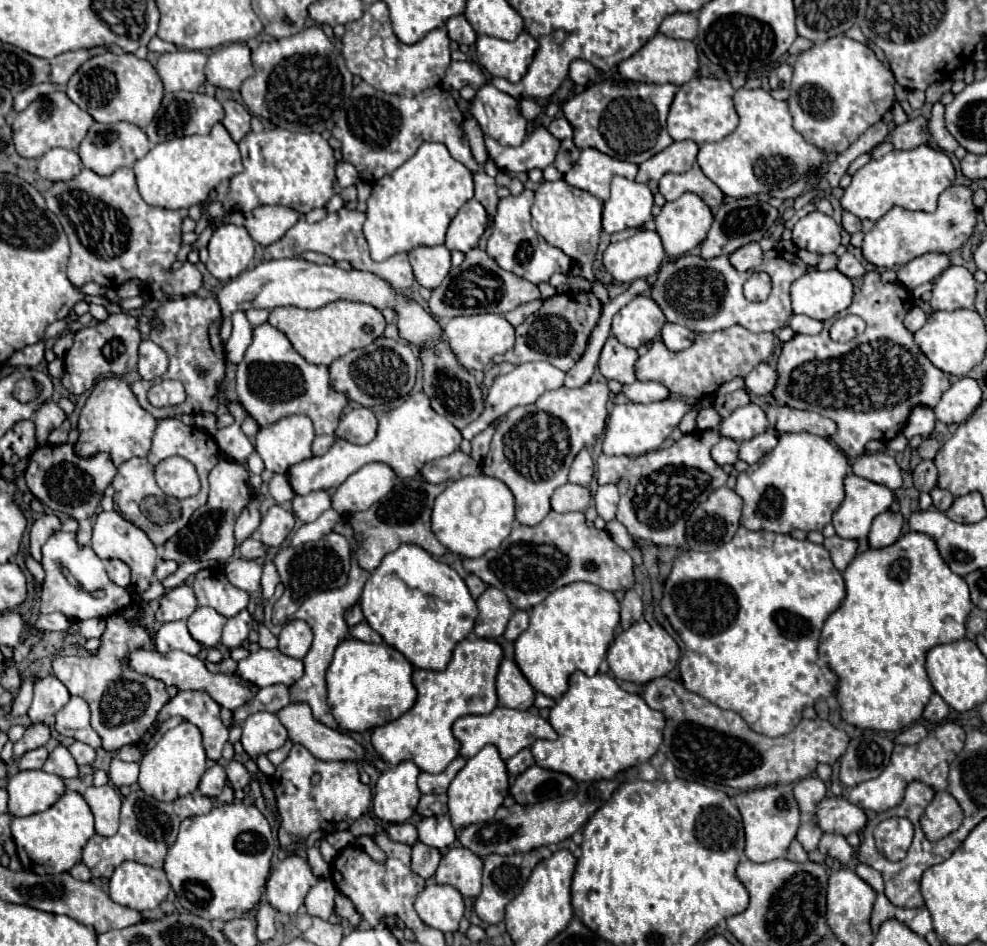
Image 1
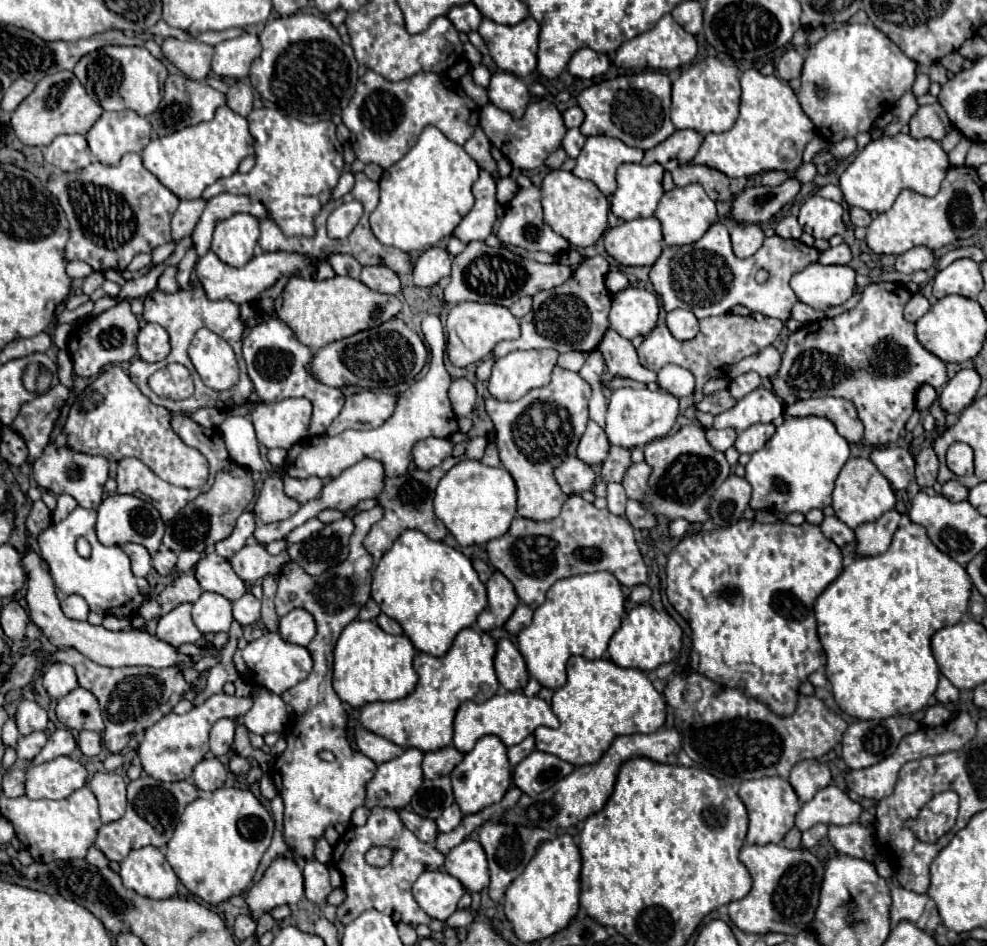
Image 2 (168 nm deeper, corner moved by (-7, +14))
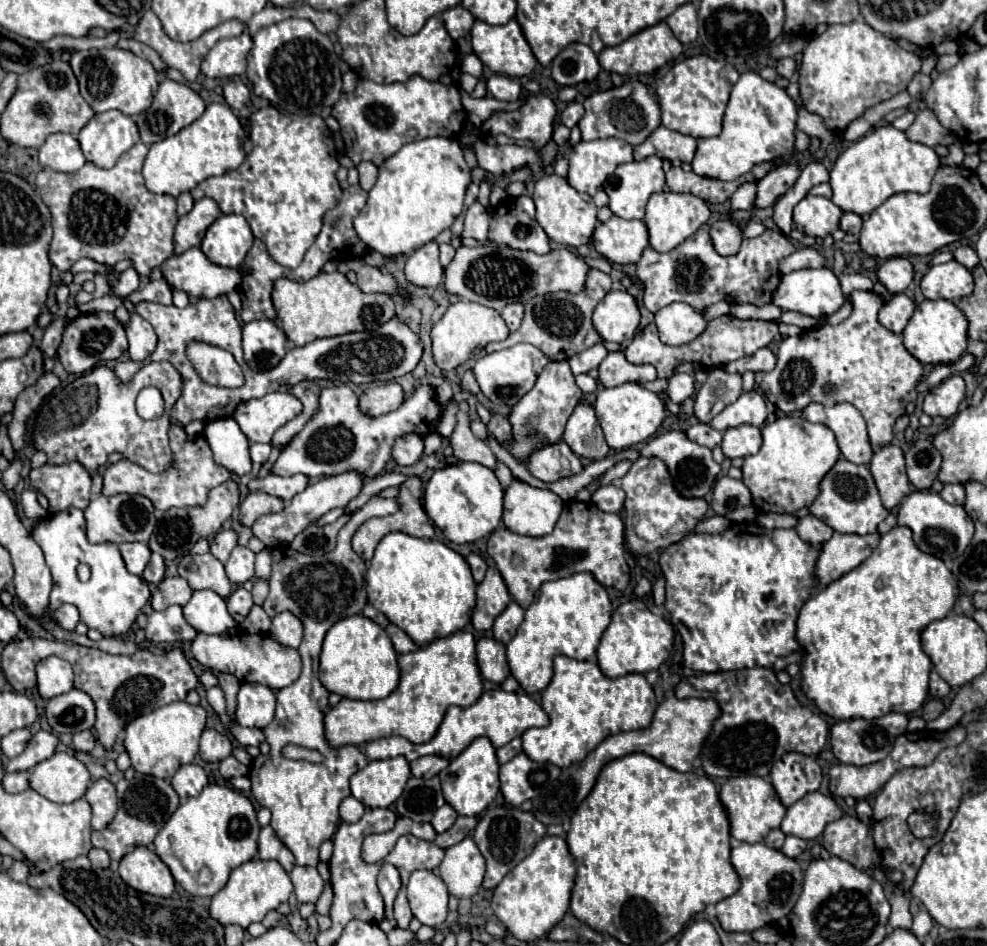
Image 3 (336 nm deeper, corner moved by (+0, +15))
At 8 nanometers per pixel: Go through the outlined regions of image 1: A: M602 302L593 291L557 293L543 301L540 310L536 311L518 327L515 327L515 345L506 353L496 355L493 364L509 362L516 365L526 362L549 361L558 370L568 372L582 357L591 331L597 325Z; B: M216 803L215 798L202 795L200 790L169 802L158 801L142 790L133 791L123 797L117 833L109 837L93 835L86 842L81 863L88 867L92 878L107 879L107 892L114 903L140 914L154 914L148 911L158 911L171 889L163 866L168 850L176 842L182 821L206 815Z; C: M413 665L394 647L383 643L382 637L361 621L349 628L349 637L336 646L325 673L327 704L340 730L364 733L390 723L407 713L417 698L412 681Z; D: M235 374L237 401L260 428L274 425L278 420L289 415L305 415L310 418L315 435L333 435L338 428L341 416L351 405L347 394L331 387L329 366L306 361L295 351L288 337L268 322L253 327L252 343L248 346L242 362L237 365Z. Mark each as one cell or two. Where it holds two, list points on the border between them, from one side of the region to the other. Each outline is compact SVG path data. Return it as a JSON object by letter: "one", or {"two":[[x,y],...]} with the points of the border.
{"A":"one","B":{"two":[[162,868],[149,866],[135,860],[124,860],[107,879]]},"C":{"two":[[349,637],[358,638],[366,642],[382,642]]},"D":"one"}

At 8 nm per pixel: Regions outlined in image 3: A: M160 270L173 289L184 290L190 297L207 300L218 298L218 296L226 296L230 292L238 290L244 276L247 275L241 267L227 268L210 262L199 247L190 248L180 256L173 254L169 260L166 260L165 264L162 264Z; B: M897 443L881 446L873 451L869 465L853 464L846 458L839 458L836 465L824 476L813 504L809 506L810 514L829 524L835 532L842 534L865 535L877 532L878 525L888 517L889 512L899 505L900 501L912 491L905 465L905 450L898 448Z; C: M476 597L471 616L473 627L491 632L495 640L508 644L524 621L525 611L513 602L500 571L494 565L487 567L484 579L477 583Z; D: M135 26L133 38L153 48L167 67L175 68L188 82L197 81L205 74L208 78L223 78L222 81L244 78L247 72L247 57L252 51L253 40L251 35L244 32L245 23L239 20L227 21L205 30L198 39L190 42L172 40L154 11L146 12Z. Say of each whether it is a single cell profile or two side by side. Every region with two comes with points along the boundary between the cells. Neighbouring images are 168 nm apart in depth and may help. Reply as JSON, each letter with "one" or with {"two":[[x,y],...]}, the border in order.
{"A":"one","B":{"two":[[868,465],[867,467],[873,477],[880,500],[889,511]]},"C":{"two":[[512,600],[493,621],[491,632]]},"D":{"two":[[244,32],[220,39],[201,60],[201,75]]}}

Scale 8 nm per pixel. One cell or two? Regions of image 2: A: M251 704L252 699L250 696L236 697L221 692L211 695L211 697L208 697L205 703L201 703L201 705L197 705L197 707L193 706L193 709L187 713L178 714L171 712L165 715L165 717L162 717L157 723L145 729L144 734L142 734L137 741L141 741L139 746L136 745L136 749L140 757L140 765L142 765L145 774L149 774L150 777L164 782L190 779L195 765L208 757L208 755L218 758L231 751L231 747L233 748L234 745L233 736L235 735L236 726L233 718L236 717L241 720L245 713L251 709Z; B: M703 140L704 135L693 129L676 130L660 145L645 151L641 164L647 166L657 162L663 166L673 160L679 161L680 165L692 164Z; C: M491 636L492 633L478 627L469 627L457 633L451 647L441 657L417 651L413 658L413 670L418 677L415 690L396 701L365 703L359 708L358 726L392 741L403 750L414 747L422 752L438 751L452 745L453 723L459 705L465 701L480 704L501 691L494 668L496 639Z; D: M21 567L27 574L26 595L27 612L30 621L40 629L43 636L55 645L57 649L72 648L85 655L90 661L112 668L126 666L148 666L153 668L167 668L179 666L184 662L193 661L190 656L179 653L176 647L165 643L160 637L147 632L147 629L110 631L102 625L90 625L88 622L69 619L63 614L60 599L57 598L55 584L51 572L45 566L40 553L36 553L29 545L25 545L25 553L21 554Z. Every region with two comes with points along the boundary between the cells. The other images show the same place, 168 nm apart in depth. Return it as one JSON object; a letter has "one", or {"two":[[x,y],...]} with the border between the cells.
{"A":{"two":[[232,719],[230,717],[222,717],[211,726],[209,730],[209,754]]},"B":"one","C":"one","D":"one"}

